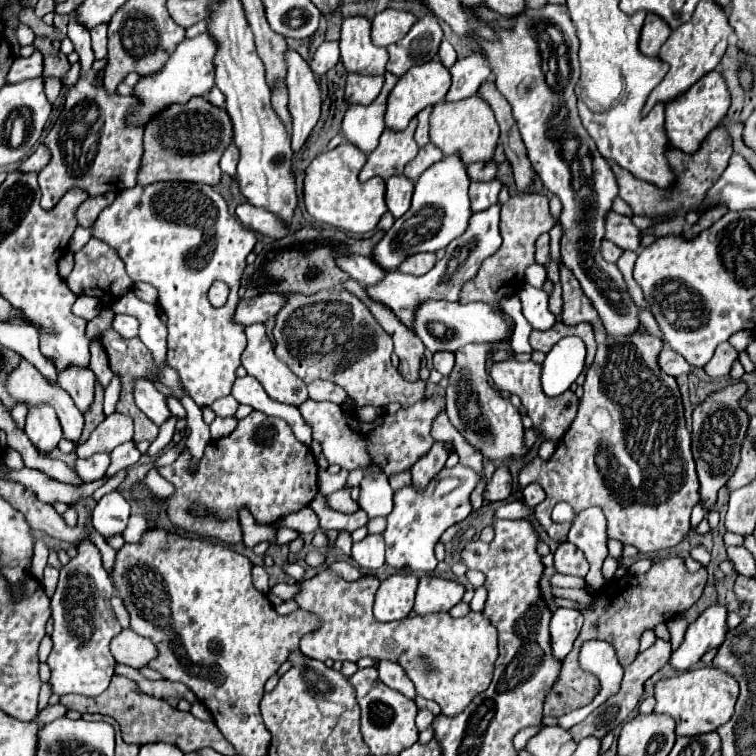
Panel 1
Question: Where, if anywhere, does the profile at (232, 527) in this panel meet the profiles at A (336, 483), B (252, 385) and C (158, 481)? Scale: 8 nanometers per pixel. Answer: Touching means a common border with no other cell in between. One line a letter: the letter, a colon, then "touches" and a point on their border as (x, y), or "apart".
A: touches (317, 480)
B: touches (286, 422)
C: touches (168, 481)

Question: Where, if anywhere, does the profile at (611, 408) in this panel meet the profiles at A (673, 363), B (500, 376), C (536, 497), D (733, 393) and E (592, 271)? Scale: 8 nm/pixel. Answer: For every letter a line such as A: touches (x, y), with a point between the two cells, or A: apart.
A: touches (660, 367)
B: touches (571, 422)
C: touches (542, 488)
D: touches (695, 467)
E: touches (594, 307)

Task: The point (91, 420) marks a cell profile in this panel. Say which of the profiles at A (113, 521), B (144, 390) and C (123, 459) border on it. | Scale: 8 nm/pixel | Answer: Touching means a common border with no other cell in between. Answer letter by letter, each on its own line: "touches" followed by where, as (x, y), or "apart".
A: apart
B: apart
C: apart

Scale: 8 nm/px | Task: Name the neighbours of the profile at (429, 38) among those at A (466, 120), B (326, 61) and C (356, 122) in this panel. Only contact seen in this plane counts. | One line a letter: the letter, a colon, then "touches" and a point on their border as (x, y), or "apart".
A: apart
B: apart
C: touches (392, 74)

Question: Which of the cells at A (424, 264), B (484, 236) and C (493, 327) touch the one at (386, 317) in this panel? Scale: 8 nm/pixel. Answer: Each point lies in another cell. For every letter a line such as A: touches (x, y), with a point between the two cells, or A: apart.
A: apart
B: touches (389, 309)
C: touches (420, 339)

